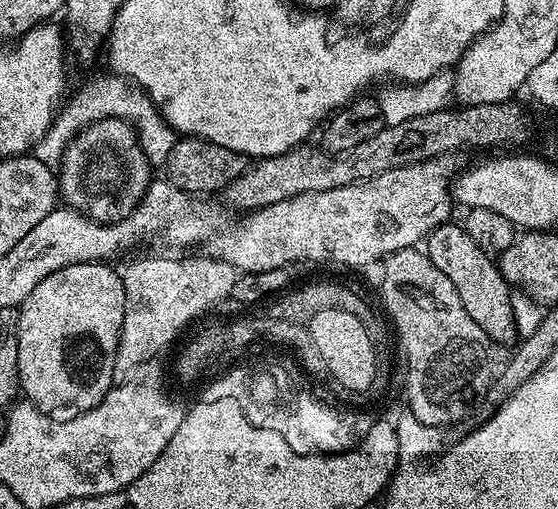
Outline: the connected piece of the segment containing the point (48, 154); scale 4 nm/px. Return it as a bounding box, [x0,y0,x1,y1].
[35,74,175,168]

